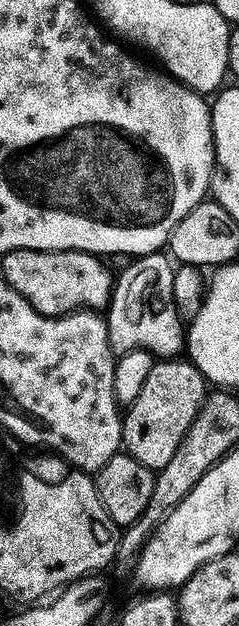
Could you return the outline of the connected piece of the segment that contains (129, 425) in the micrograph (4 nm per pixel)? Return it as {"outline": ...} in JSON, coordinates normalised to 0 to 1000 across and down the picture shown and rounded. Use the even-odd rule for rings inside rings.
{"outline":[[[699,572],[653,580],[603,623],[561,647],[527,653],[515,673],[515,716],[590,744],[669,756],[741,732],[799,682],[824,674],[874,634],[862,601],[766,572]]]}

